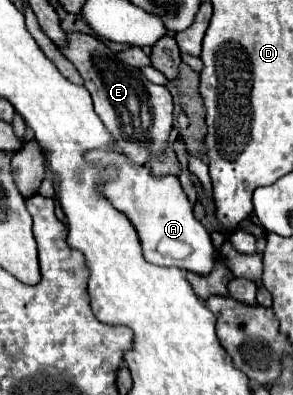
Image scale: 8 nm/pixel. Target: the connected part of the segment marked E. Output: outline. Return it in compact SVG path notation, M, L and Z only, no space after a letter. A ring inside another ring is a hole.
M83 32L67 34L67 44L59 50L85 80L97 116L115 136L117 148L135 164L145 164L151 154L165 150L173 128L173 98L165 86L149 82L139 68L119 62L119 58L95 36Z

